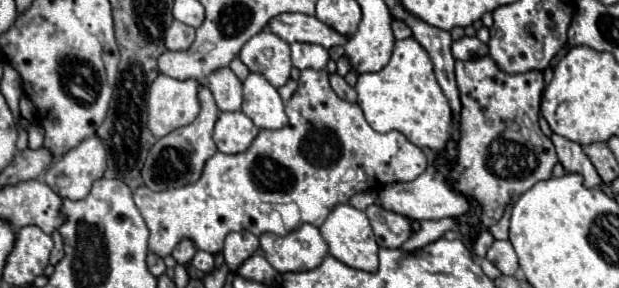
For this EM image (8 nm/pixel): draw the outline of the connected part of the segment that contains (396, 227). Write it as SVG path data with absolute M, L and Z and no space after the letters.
M371 204L365 214L381 248L401 248L413 236L413 222L401 214L387 212L377 204Z

